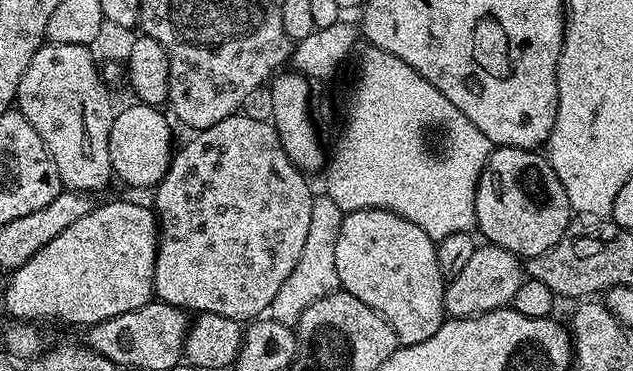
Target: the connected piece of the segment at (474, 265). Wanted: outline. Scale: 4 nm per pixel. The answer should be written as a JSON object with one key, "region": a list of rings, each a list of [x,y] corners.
{"region":[[[492,243],[477,245],[473,258],[444,287],[444,312],[448,318],[473,318],[486,312],[503,310],[514,300],[521,282],[526,277],[525,267],[516,254]]]}

